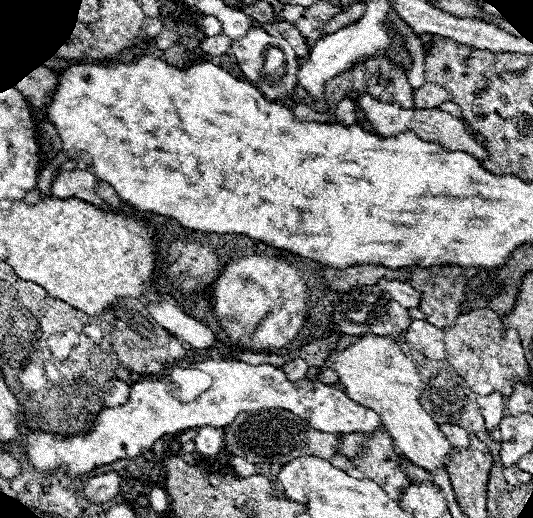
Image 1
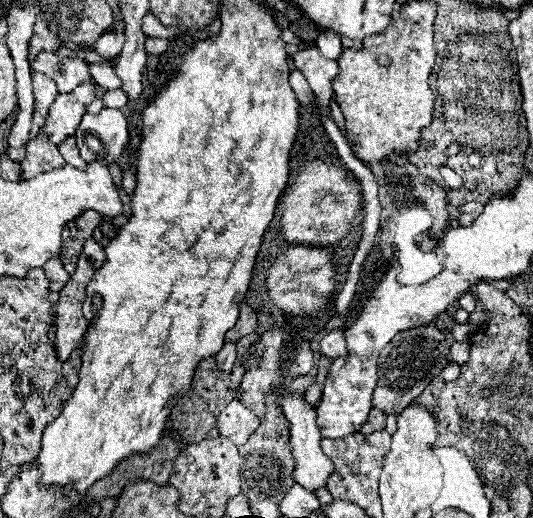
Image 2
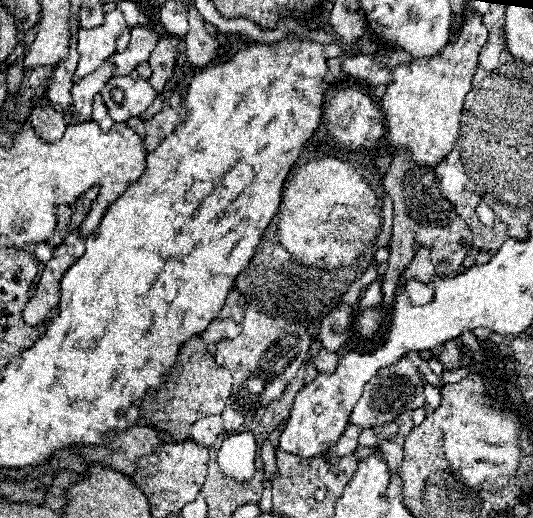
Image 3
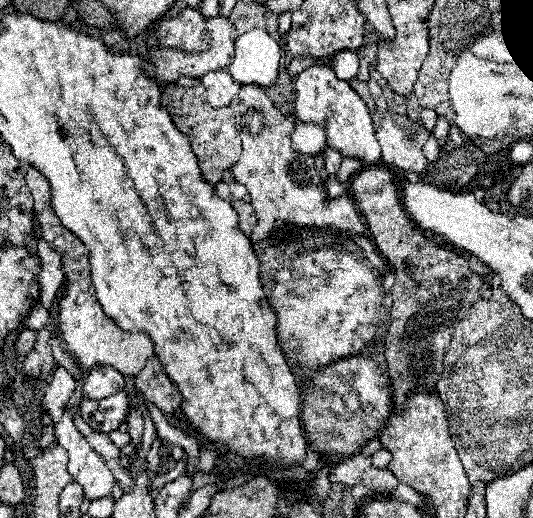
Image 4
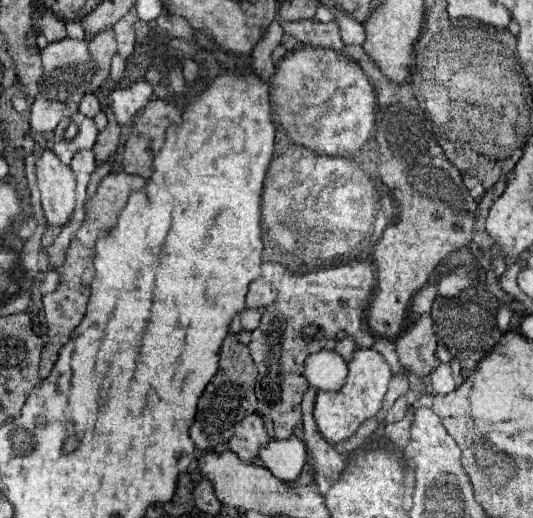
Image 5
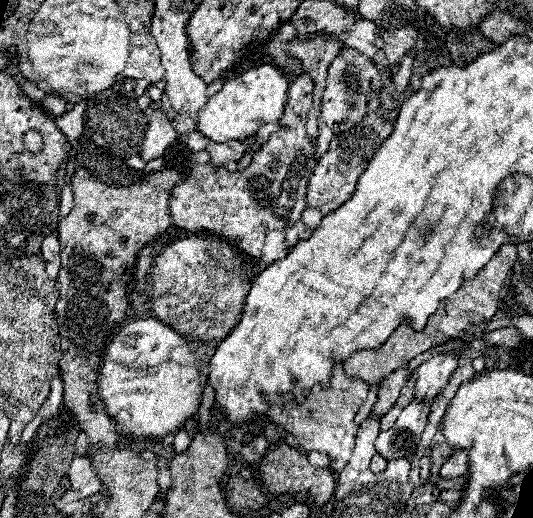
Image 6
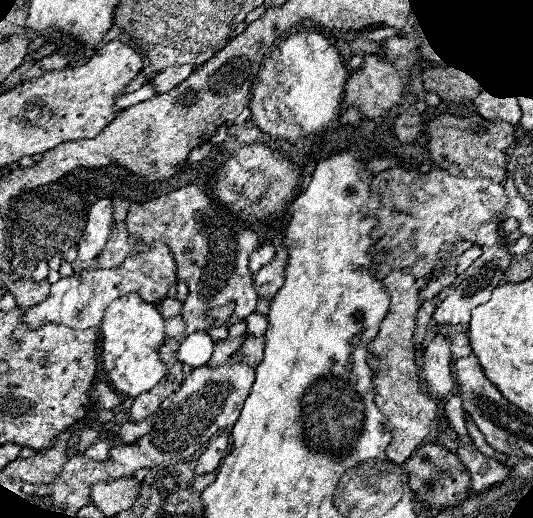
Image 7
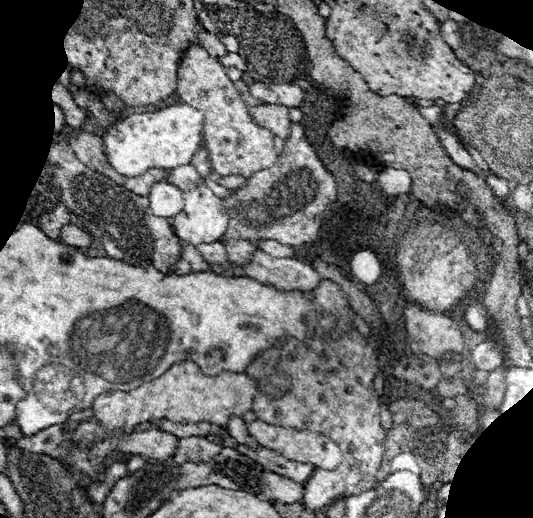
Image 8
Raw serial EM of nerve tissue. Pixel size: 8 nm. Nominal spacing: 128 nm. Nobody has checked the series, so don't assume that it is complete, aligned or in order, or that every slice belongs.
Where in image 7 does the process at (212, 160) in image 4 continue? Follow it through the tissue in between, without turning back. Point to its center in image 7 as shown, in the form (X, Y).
(252, 351)

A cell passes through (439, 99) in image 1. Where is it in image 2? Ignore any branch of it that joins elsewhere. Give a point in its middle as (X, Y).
(56, 275)

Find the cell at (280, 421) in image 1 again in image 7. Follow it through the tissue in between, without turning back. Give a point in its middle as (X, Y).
(100, 225)

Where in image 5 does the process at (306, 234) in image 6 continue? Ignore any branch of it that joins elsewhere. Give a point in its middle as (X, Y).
(248, 320)

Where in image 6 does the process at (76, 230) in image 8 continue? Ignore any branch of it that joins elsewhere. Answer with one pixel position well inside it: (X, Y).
(402, 80)

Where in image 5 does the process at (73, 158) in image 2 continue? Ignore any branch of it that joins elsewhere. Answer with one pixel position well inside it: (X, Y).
(83, 163)

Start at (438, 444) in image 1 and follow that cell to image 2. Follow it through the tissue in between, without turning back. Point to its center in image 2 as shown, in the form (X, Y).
(313, 468)

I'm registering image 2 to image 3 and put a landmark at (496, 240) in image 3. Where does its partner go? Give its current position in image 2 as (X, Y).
(483, 192)

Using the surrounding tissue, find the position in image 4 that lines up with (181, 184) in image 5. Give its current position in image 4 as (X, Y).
(194, 346)

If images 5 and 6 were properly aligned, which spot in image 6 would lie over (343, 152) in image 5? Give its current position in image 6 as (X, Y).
(153, 324)

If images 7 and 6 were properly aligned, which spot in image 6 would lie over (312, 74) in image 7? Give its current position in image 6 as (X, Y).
(154, 397)

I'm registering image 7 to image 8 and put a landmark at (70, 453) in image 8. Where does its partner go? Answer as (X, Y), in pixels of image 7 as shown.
(445, 483)

